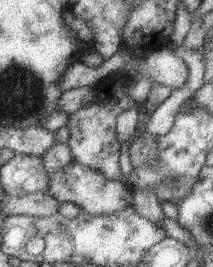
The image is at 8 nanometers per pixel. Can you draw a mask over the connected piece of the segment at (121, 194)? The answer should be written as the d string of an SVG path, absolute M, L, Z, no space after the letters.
M81 163L67 164L60 170L48 172L48 185L46 192L60 203L72 202L83 209L83 212L90 215L110 215L118 210L131 205L132 193L128 187L121 182L112 181L106 178L99 171L84 167Z

